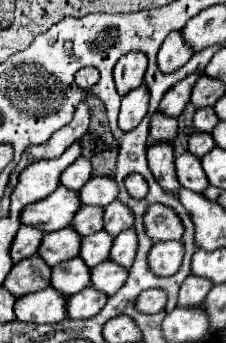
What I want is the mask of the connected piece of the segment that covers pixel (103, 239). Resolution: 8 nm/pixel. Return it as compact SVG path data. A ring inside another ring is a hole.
M99 230L81 242L81 258L89 264L89 268L95 268L99 262L109 258L109 250L113 246L113 236L105 230Z

